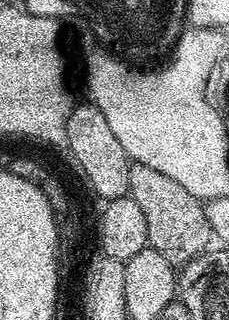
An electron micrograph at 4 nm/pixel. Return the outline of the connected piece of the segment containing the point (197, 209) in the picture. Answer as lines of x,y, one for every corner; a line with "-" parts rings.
131,164
128,169
128,192
146,218
149,246
164,255
173,267
182,267
211,244
213,231
201,200
168,175
145,164

